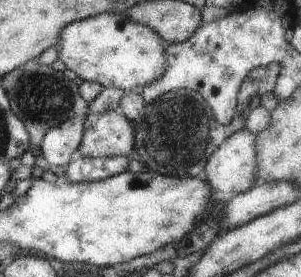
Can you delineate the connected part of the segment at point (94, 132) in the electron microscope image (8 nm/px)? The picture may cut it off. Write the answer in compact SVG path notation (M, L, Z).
M118 111L89 112L85 115L82 143L76 155L93 158L125 156L130 159L133 130L127 118Z

